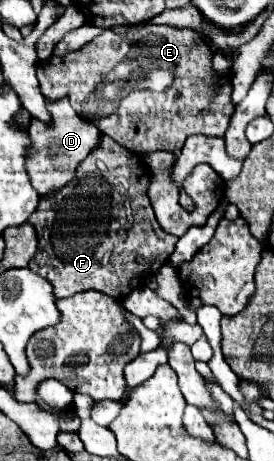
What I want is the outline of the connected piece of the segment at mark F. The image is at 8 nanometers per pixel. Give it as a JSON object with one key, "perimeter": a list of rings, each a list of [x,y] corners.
{"perimeter":[[[101,136],[101,148],[95,148],[77,168],[77,180],[67,184],[67,188],[61,188],[61,192],[39,200],[37,212],[29,218],[29,224],[37,230],[39,248],[27,268],[51,282],[57,300],[85,290],[99,290],[111,298],[125,298],[131,290],[145,286],[169,260],[177,244],[177,236],[161,232],[149,204],[147,186],[149,170],[141,164],[141,158],[135,158],[111,138]]]}

